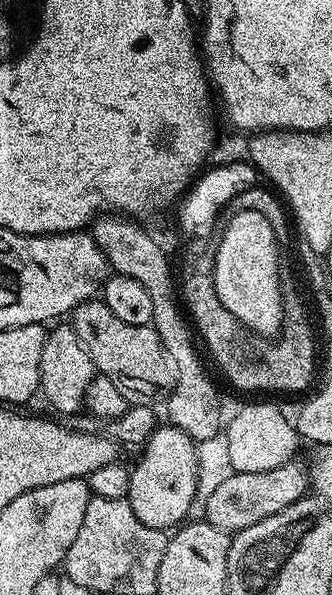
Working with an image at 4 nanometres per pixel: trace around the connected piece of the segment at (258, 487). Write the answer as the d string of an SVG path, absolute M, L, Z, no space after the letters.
M298 461L285 463L276 469L264 469L264 473L235 471L208 498L205 522L216 525L216 529L227 533L243 531L248 529L248 525L257 525L259 521L264 521L264 517L272 517L288 509L288 505L307 494L311 483L307 468L305 471Z

